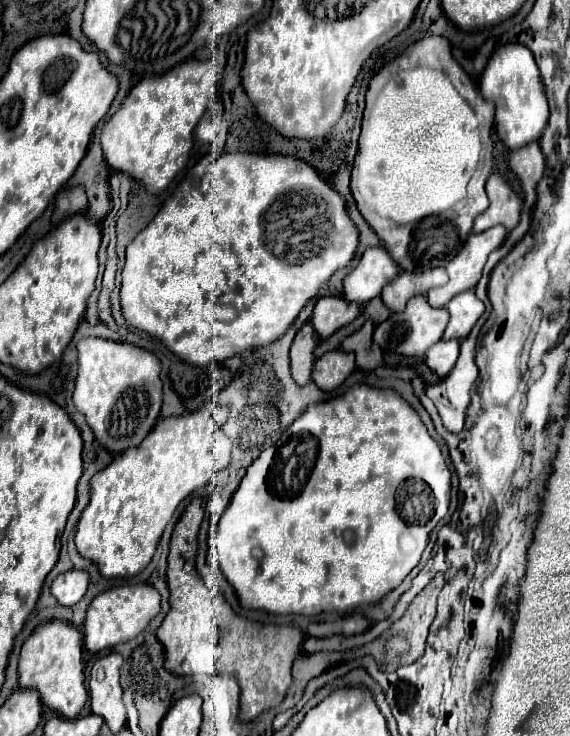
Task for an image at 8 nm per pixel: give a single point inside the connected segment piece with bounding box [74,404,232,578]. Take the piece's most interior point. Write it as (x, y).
(131, 501)

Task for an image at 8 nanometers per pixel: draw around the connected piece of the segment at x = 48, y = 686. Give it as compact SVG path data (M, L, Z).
M60 620L38 626L22 644L18 676L20 688L38 690L42 704L64 714L66 718L76 718L88 700L88 692L84 688L82 634L72 624Z

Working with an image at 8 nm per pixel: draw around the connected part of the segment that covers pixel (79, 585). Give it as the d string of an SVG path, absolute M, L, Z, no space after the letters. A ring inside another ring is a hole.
M68 570L52 582L52 594L62 606L74 606L88 588L88 574L82 570Z

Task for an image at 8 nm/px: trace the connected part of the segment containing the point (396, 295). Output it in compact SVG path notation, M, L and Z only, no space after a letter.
M444 268L438 270L426 270L426 274L410 274L400 272L394 282L386 284L382 290L382 302L392 312L402 312L406 308L406 302L416 294L428 294L430 288L442 286L448 282L448 274Z

